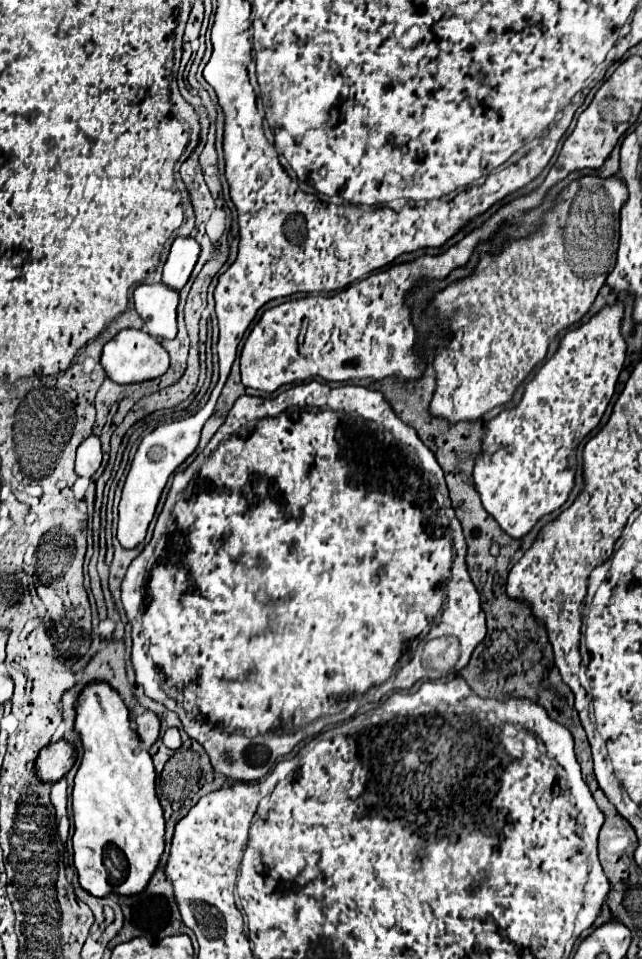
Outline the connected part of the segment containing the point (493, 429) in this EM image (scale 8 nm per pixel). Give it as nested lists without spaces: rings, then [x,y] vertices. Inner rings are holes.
[[[606,305],[602,311],[590,317],[588,323],[568,331],[556,353],[540,367],[534,379],[526,385],[520,403],[512,409],[504,409],[500,415],[486,423],[486,433],[482,439],[480,455],[476,455],[474,465],[474,489],[480,495],[482,507],[496,519],[504,533],[514,539],[522,539],[544,515],[562,507],[574,489],[574,477],[578,467],[578,445],[582,439],[600,423],[612,395],[616,389],[618,375],[626,357],[626,341],[622,337],[624,305]],[[568,391],[592,391],[586,399],[574,399]]]

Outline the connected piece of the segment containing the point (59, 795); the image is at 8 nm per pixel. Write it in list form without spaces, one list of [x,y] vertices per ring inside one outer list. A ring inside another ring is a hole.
[[[60,779],[58,783],[52,785],[52,805],[56,809],[56,819],[58,819],[58,833],[60,833],[60,839],[66,843],[66,837],[68,837],[68,827],[70,827],[70,821],[68,821],[68,813],[66,813],[66,789],[68,789],[68,783],[66,779]]]

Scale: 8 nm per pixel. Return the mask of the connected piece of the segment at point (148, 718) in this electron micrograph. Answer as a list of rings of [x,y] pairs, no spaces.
[[[144,711],[142,715],[138,715],[136,717],[136,731],[138,731],[138,737],[140,737],[144,749],[150,749],[152,743],[160,735],[160,719],[158,719],[158,715],[152,713],[152,711]]]

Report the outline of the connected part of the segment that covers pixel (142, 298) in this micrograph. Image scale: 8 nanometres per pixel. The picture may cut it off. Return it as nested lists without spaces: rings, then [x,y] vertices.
[[[164,283],[140,285],[134,291],[136,311],[144,319],[144,329],[154,337],[176,337],[178,291]]]

